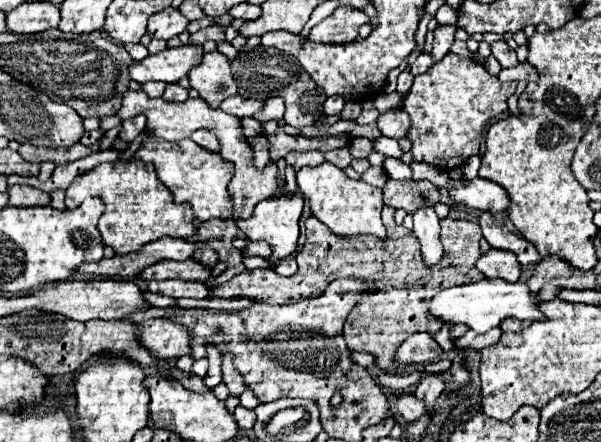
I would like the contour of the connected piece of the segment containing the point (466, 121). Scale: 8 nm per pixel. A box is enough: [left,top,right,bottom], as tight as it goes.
[403,52,517,170]

